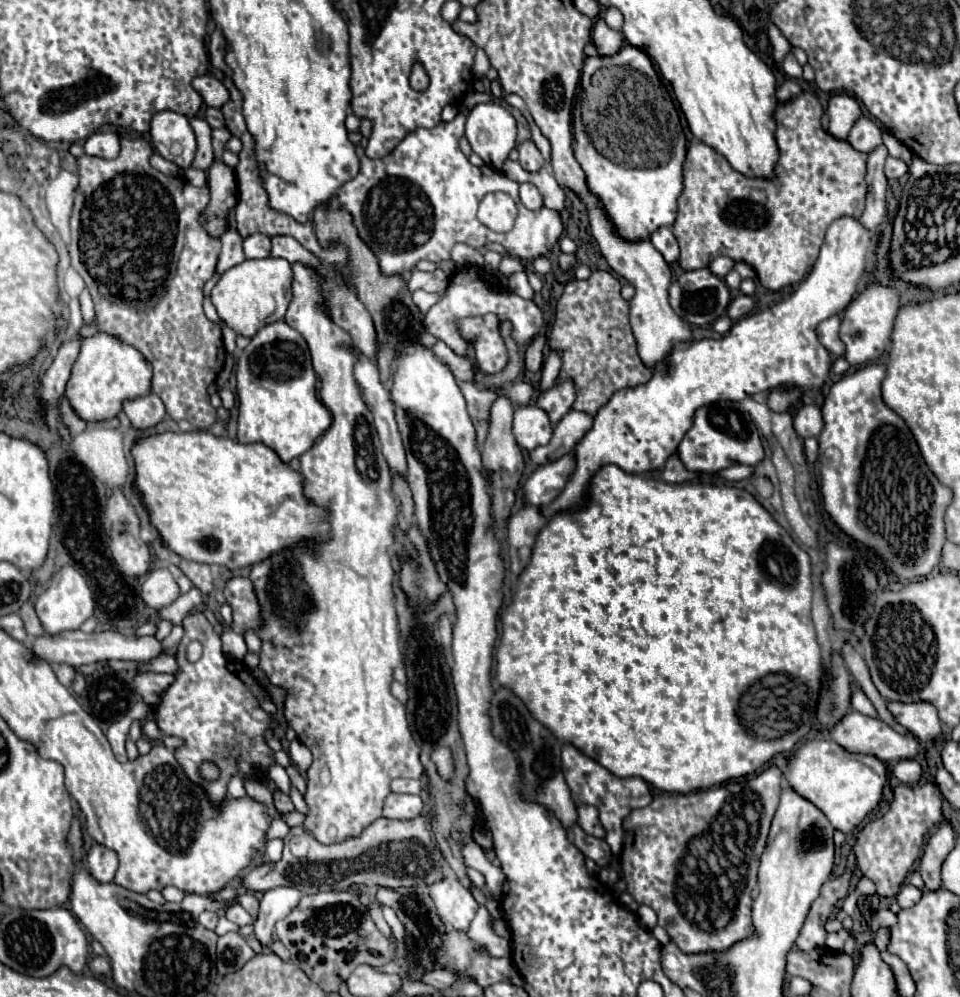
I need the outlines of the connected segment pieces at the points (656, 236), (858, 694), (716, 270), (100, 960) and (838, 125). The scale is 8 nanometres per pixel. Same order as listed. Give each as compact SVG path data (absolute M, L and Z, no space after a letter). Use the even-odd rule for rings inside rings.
M669 228L655 230L649 240L653 242L653 246L663 254L663 258L669 264L673 264L679 258L679 244L677 244L677 240L675 240L675 236L673 236L673 232Z
M859 688L853 692L851 704L853 704L853 710L857 710L857 712L861 712L861 714L865 714L865 716L877 716L877 710L875 710L873 702L871 702L871 700L865 696L865 692L859 690Z
M719 256L719 258L715 258L713 262L711 262L711 272L715 274L715 276L719 276L719 278L723 278L731 268L733 268L733 260L731 258L727 258L727 256Z
M95 956L95 958L89 962L89 970L91 970L95 976L101 976L101 974L107 974L107 970L111 970L111 966L109 966L109 960L107 960L107 958Z
M835 94L831 96L829 100L829 106L827 106L827 114L831 118L831 124L829 124L829 134L835 136L835 138L847 138L853 122L861 116L861 108L859 108L859 102L849 96L849 94Z

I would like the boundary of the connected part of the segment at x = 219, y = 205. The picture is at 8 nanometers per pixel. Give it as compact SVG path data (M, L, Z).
M215 162L209 170L207 186L211 192L211 200L201 212L201 226L209 236L221 238L229 226L229 216L237 206L237 182L233 170L223 162Z

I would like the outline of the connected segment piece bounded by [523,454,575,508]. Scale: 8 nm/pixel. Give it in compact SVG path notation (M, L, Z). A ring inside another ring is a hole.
M567 454L555 462L547 462L547 464L539 466L523 484L527 502L541 506L541 508L551 504L567 486L573 470L575 470L573 454Z

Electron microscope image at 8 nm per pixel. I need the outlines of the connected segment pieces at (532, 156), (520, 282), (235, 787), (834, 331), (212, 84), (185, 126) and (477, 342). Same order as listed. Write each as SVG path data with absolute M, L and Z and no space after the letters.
M525 140L523 144L517 146L519 150L519 164L529 170L529 172L537 172L543 166L543 156L539 152L539 148L535 146L533 140Z
M519 270L519 272L509 276L509 290L519 294L521 298L533 298L533 290L527 282L527 272L525 270Z
M231 778L229 780L229 784L227 784L227 794L229 794L229 798L245 798L247 796L247 792L245 792L245 784L243 784L243 780L241 778Z
M831 316L831 318L827 318L825 322L821 322L821 324L817 326L817 336L819 336L821 344L823 344L831 354L843 356L845 346L843 346L843 342L841 342L841 338L839 338L839 318L837 318L837 316Z
M209 74L197 76L191 84L193 84L193 88L201 94L203 102L205 102L207 106L221 108L221 106L227 102L227 98L229 98L227 88L225 88L217 78L213 78L213 76L209 76Z
M159 112L151 120L151 140L155 150L181 168L189 168L195 156L195 132L185 114Z
M495 314L461 318L457 320L457 328L475 348L477 370L483 374L495 374L507 366L507 348L499 334L499 318Z

